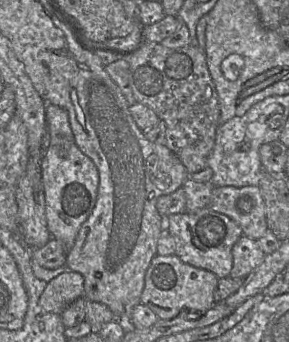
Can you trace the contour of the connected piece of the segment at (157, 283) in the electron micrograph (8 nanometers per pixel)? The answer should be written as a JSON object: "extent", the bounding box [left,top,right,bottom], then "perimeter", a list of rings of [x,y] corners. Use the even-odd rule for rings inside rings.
{"extent":[141,254,219,320],"perimeter":[[[157,254],[145,274],[141,303],[163,320],[175,318],[184,311],[205,311],[216,304],[215,290],[218,282],[219,278],[214,273],[185,263],[175,254]]]}

